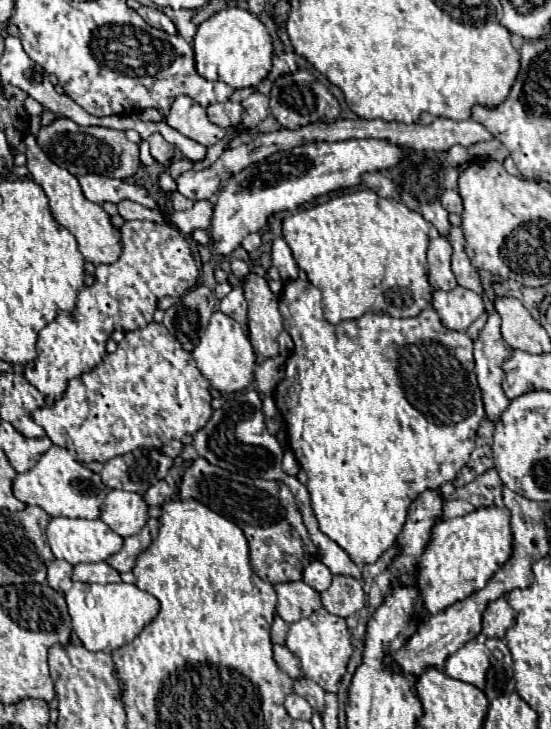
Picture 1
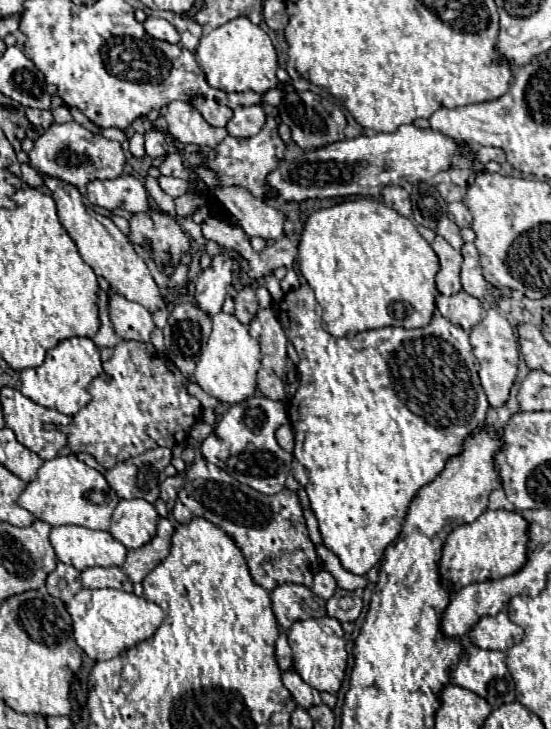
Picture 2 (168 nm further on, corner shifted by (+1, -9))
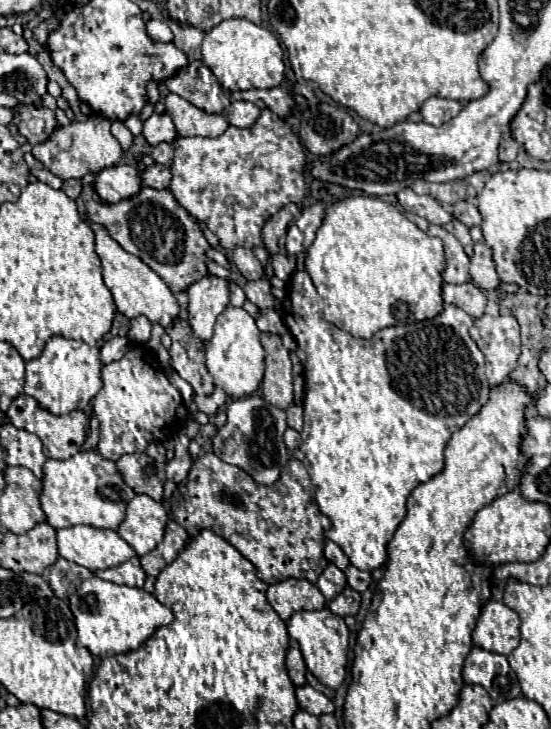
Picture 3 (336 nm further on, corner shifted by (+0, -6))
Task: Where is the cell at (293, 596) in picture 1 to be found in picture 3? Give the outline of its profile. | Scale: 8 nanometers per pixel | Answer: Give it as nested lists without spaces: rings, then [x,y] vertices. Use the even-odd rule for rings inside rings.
[[[284,580],[268,586],[268,602],[278,612],[278,616],[288,622],[298,610],[322,610],[326,606],[320,590],[308,580]]]

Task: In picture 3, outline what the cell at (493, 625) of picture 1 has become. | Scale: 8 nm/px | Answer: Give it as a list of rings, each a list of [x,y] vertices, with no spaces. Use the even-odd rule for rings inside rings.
[[[486,602],[472,632],[476,646],[508,656],[520,642],[520,618],[502,602]]]

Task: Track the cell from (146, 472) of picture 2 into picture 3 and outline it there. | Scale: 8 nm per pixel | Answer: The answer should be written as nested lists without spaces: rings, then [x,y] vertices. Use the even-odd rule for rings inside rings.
[[[126,454],[116,462],[124,482],[134,488],[136,494],[148,494],[154,500],[162,500],[164,492],[164,464],[156,462],[148,454]]]

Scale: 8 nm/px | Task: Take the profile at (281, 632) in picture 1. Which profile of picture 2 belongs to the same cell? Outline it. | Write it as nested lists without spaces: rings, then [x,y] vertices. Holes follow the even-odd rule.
[[[281,631],[279,633],[279,639],[277,639],[277,643],[275,643],[275,653],[277,653],[277,661],[279,661],[279,667],[283,669],[283,671],[287,671],[287,669],[293,669],[293,659],[291,659],[291,647],[289,647],[289,643],[287,643],[287,635]]]

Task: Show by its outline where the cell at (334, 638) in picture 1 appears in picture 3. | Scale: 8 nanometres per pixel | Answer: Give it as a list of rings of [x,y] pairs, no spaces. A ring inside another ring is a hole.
[[[328,608],[322,610],[300,610],[288,622],[290,638],[298,640],[300,652],[308,670],[328,688],[336,690],[346,678],[348,662],[348,626],[342,616],[332,614]]]

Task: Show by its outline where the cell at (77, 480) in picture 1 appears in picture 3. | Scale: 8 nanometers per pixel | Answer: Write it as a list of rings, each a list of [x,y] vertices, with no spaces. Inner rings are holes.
[[[96,450],[78,452],[68,460],[46,460],[42,478],[42,510],[46,512],[48,524],[54,530],[70,528],[78,524],[118,530],[124,520],[128,502],[136,492],[124,482],[122,474],[116,470],[116,462],[100,458]]]

